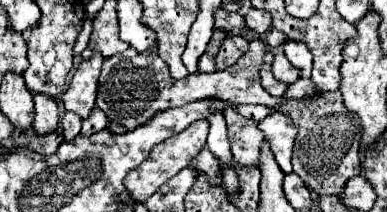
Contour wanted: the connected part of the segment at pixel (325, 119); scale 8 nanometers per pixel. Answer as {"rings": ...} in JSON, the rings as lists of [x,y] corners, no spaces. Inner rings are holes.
{"rings":[[[321,92],[313,100],[281,100],[279,112],[291,116],[295,126],[299,128],[299,134],[295,138],[293,148],[293,172],[317,194],[335,194],[341,196],[347,180],[351,176],[357,176],[361,172],[361,160],[359,160],[359,146],[361,146],[361,134],[363,126],[359,122],[359,116],[355,112],[349,112],[343,104],[341,92]]]}

